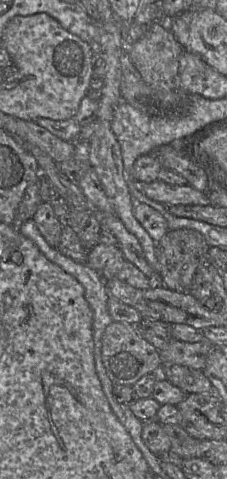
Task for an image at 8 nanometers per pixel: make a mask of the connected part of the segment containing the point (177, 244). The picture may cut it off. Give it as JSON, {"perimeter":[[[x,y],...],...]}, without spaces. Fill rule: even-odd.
{"perimeter":[[[193,229],[169,230],[156,243],[159,282],[170,290],[189,292],[200,259],[208,253],[204,236]]]}

